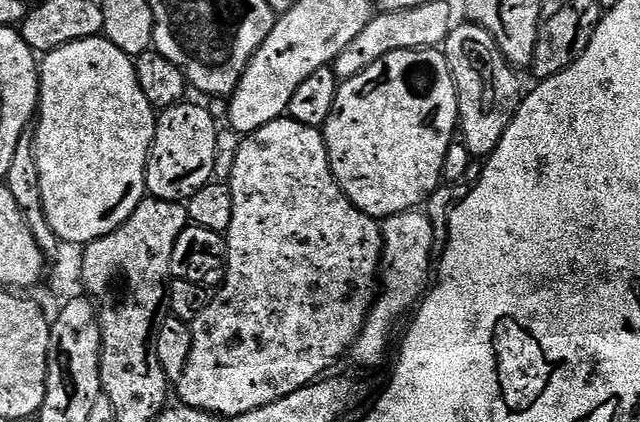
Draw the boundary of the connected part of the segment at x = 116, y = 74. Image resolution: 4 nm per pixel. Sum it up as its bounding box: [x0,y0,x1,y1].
[32,35,156,246]

